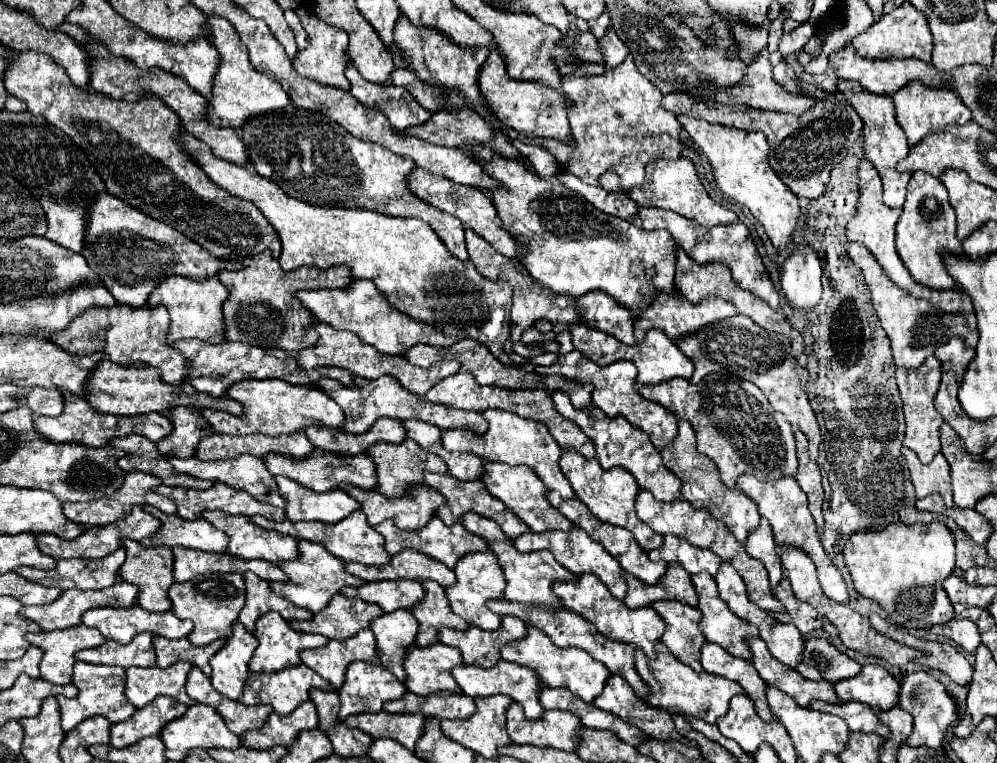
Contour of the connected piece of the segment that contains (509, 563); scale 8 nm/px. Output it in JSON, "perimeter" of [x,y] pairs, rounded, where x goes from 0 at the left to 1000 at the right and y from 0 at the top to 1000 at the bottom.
{"perimeter":[[[468,671],[464,674],[462,679],[462,687],[482,702],[488,713],[490,713],[490,721],[496,726],[496,731],[501,734],[503,739],[503,747],[507,752],[507,776],[505,776],[505,784],[511,786],[511,789],[525,789],[525,792],[547,792],[547,797],[561,797],[561,789],[559,789],[559,781],[555,781],[555,773],[553,773],[553,765],[555,760],[575,760],[577,752],[573,752],[571,747],[567,747],[551,721],[541,721],[541,723],[533,723],[533,726],[523,726],[515,718],[515,710],[511,705],[505,702],[503,692],[498,692],[498,687],[490,679],[482,679],[474,671]]]}

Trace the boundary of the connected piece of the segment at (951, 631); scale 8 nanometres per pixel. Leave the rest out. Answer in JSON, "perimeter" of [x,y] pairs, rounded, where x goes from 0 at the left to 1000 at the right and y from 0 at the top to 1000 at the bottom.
{"perimeter":[[[956,810],[952,818],[934,820],[932,828],[956,839],[956,841],[958,841],[960,847],[964,847],[968,855],[978,855],[980,847],[984,844],[982,823],[980,823],[980,818],[974,815],[974,813],[958,813],[958,810]]]}

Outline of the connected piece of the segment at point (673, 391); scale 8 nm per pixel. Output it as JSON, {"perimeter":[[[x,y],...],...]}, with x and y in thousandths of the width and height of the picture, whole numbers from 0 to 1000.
{"perimeter":[[[729,488],[709,490],[703,503],[687,495],[673,495],[663,503],[643,506],[641,516],[647,524],[671,535],[679,548],[693,553],[699,574],[699,590],[713,600],[721,613],[727,637],[737,640],[743,621],[757,621],[761,629],[779,629],[799,621],[799,595],[793,556],[777,540],[765,514]]]}

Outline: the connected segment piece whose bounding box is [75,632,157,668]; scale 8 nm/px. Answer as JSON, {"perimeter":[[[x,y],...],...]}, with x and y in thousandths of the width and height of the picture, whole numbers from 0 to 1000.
{"perimeter":[[[151,828],[137,831],[125,847],[117,844],[113,839],[107,839],[99,849],[79,852],[75,857],[75,865],[83,865],[83,868],[91,868],[91,870],[121,873],[121,875],[129,875],[129,873],[147,875],[147,873],[155,873],[155,862],[157,862],[155,855],[153,855],[151,841],[153,841],[153,831]]]}

